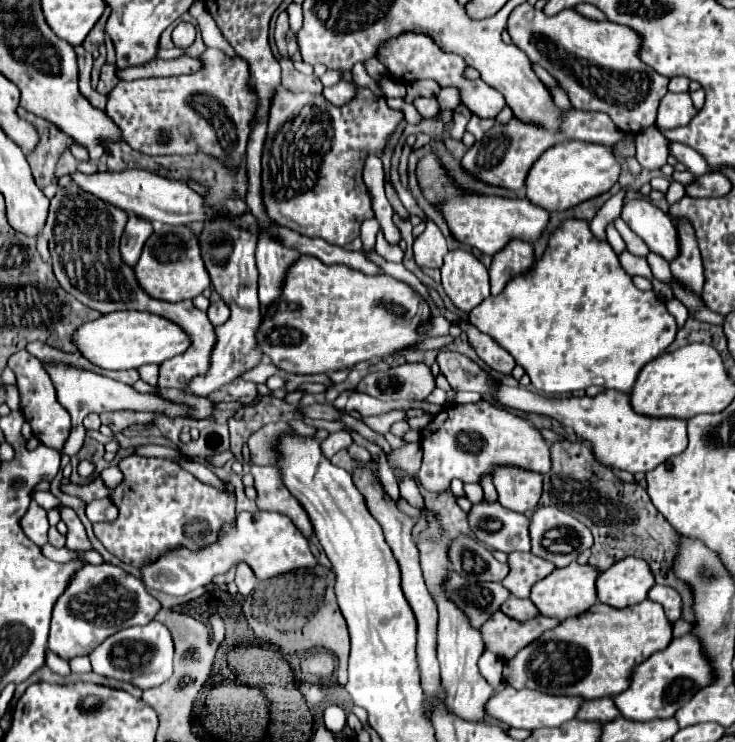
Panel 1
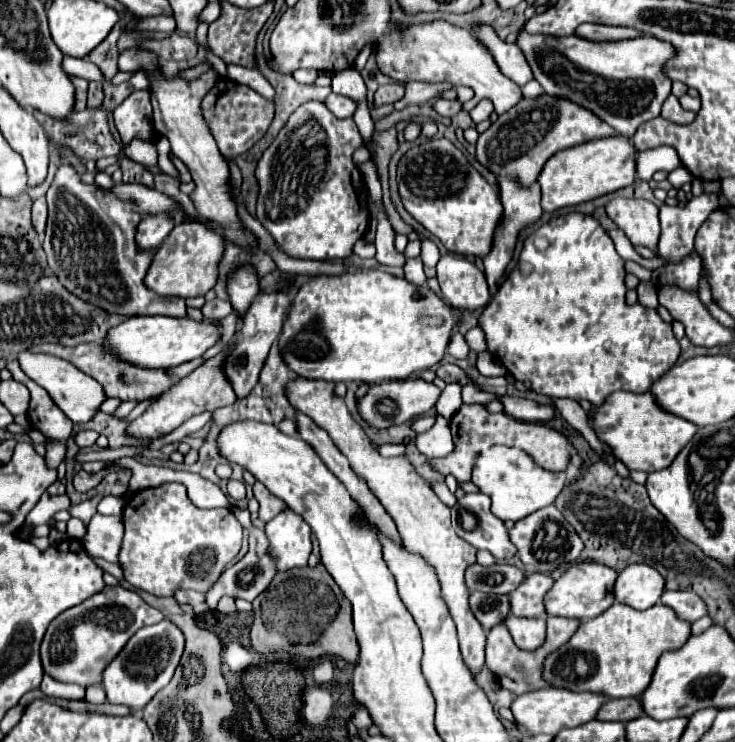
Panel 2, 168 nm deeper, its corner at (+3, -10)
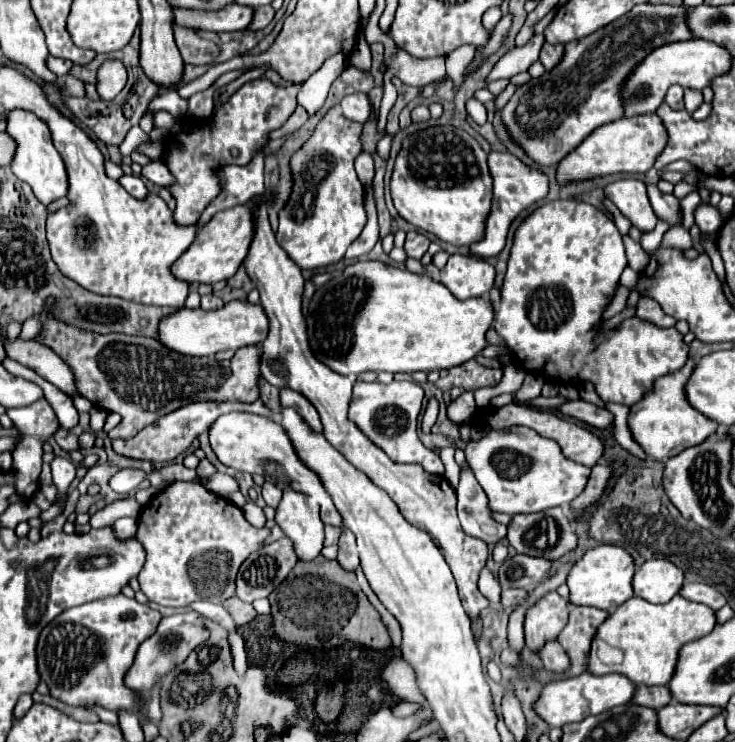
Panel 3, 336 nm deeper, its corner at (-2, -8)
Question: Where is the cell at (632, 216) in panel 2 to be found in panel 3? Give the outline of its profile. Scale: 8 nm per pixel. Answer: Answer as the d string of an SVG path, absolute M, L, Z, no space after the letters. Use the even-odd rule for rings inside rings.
M623 178L603 188L605 196L623 212L625 218L641 232L649 232L657 224L657 216L647 198L645 184L637 178Z

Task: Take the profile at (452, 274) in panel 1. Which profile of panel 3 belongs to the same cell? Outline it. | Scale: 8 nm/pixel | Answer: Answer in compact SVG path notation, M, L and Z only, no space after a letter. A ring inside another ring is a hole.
M453 254L441 270L441 282L459 300L487 296L495 284L495 268L483 258Z

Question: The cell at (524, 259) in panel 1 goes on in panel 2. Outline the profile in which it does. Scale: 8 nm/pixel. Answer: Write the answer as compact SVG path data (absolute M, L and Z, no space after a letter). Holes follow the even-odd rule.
M498 178L498 182L500 182L500 186L498 186L500 188L500 200L502 200L502 206L504 206L504 220L496 228L494 244L492 244L490 254L484 256L484 272L486 272L486 280L488 280L488 286L490 286L490 292L492 294L498 292L498 288L500 288L500 280L506 274L506 266L510 264L510 260L514 256L514 248L516 248L516 242L518 242L520 232L526 230L526 228L530 228L542 216L538 182L534 182L530 188L518 186L512 178Z

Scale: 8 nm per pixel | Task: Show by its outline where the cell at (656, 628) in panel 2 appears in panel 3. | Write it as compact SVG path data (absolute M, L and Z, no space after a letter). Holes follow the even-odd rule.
M681 594L673 596L667 604L651 604L643 598L633 596L627 602L623 602L615 612L611 612L611 616L599 626L597 636L594 636L591 643L589 672L619 672L637 686L667 685L675 672L679 650L687 642L709 634L715 628L715 624L717 618L713 608L707 608L699 602L691 602ZM599 642L607 642L607 650L598 650Z

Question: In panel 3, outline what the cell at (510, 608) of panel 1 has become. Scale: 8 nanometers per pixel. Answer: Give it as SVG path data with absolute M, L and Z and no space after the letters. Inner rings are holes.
M557 640L547 642L541 650L539 650L539 658L543 660L545 668L551 672L567 672L569 670L569 656L563 652L561 644Z

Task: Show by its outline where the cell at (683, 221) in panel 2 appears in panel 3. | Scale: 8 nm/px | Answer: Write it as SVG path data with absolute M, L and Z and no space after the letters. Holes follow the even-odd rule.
M647 184L647 196L659 218L673 226L681 224L681 206L673 194L663 194L655 184Z

